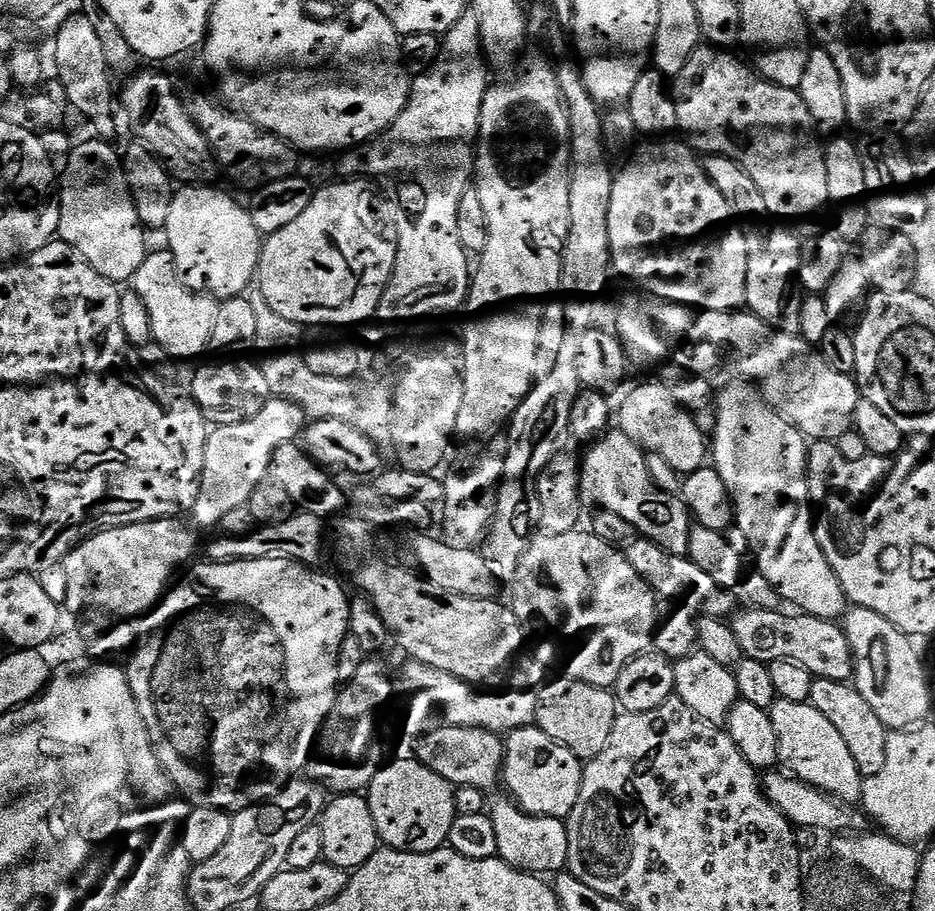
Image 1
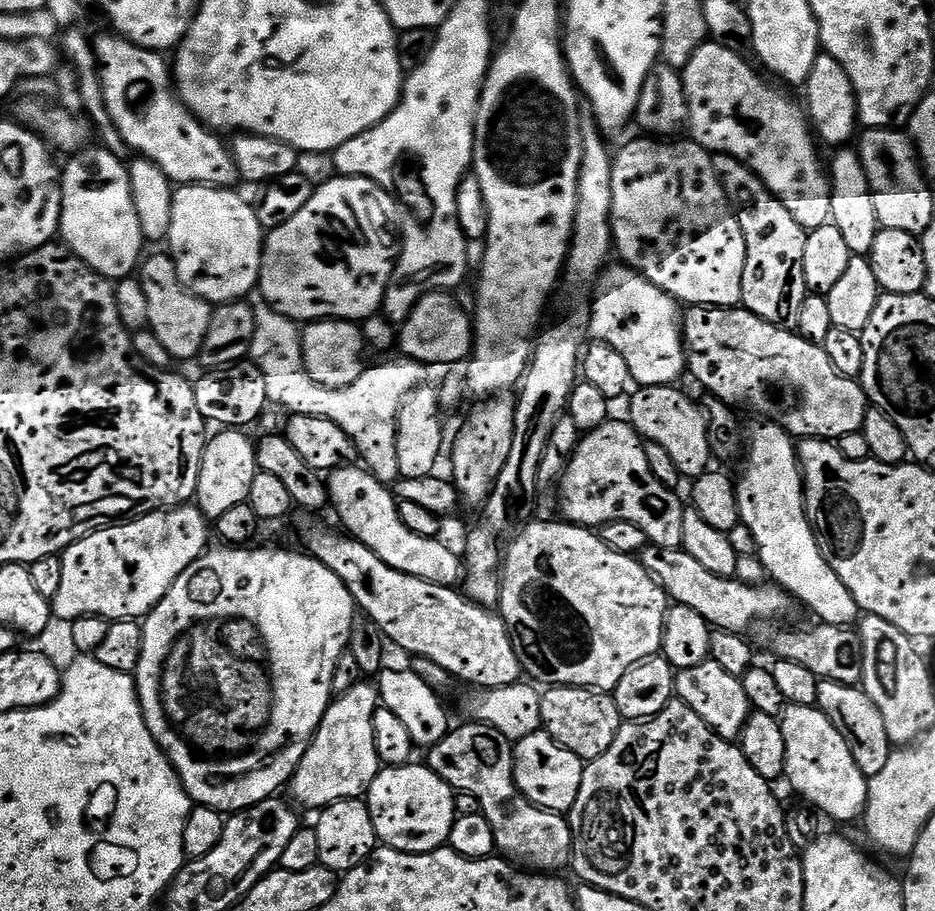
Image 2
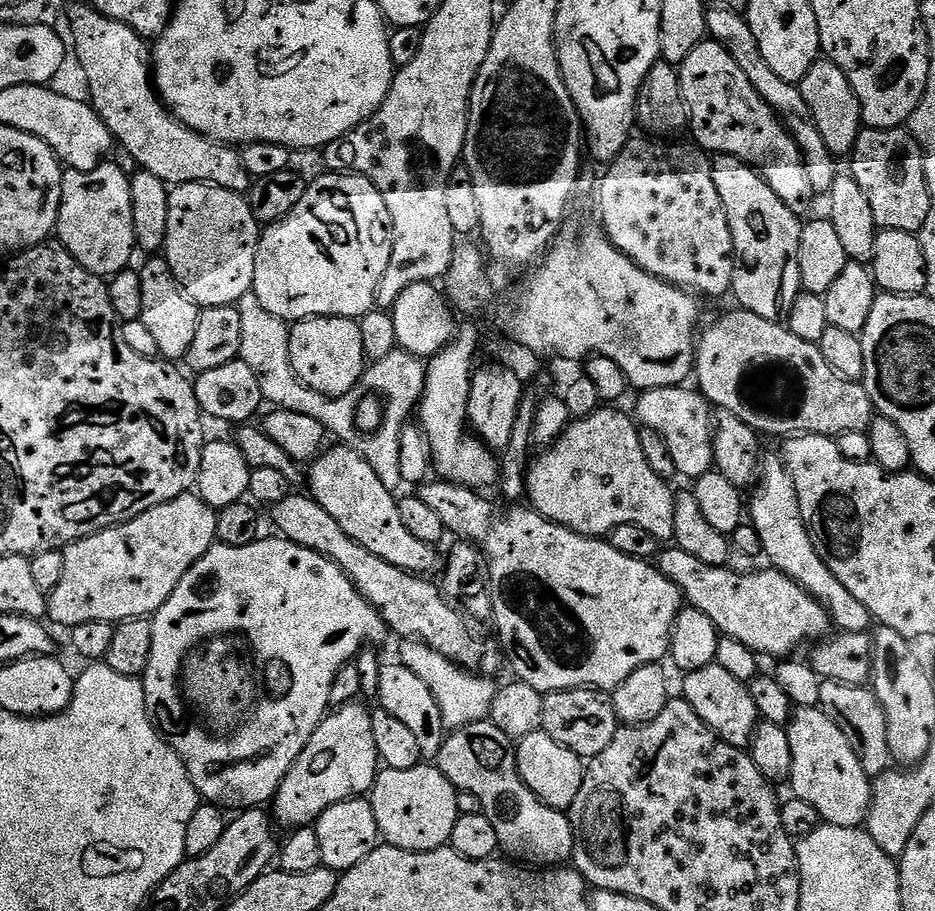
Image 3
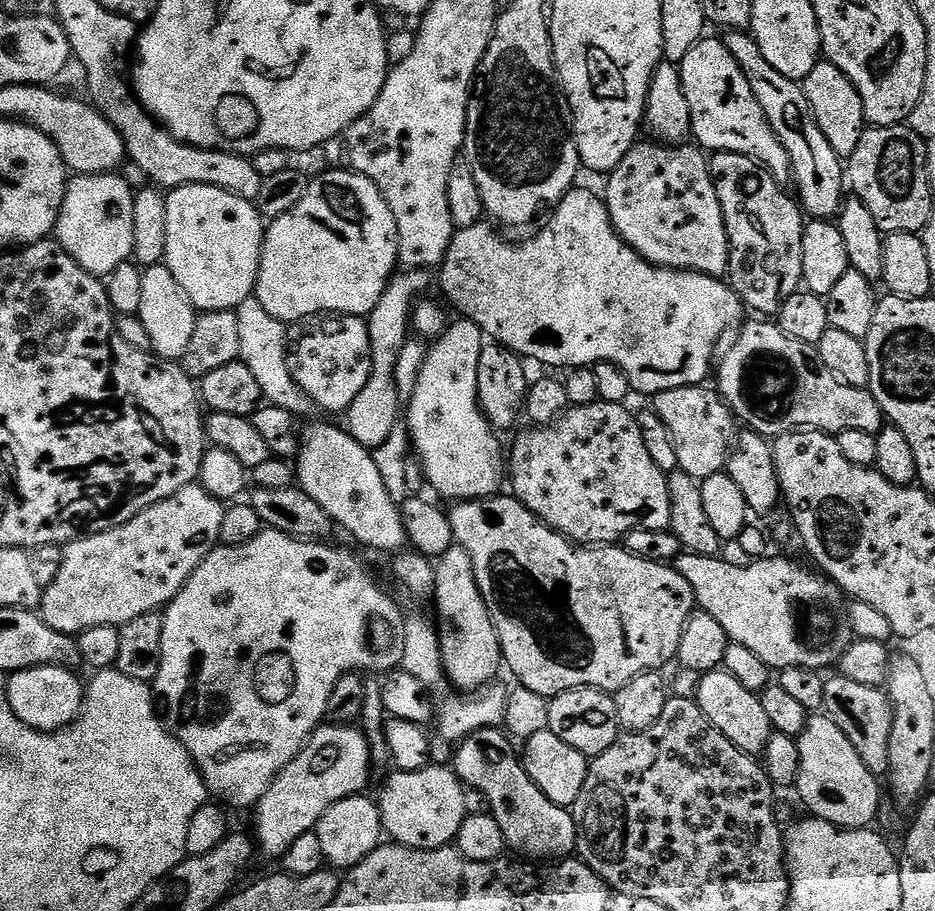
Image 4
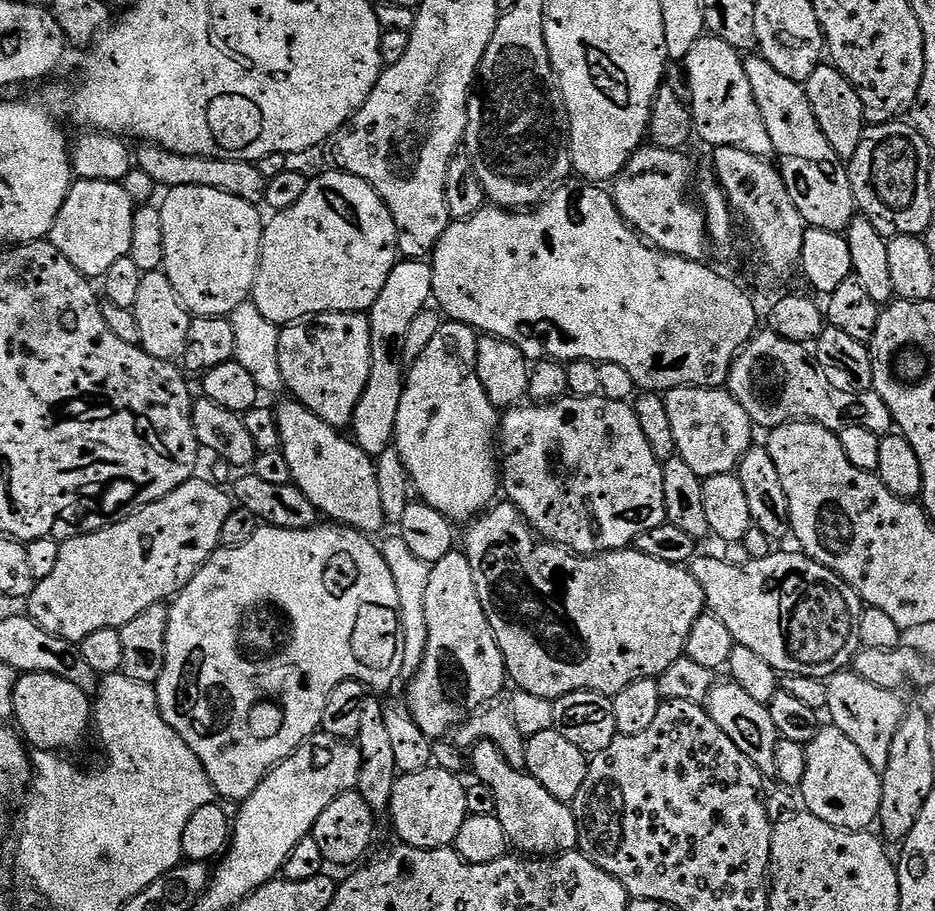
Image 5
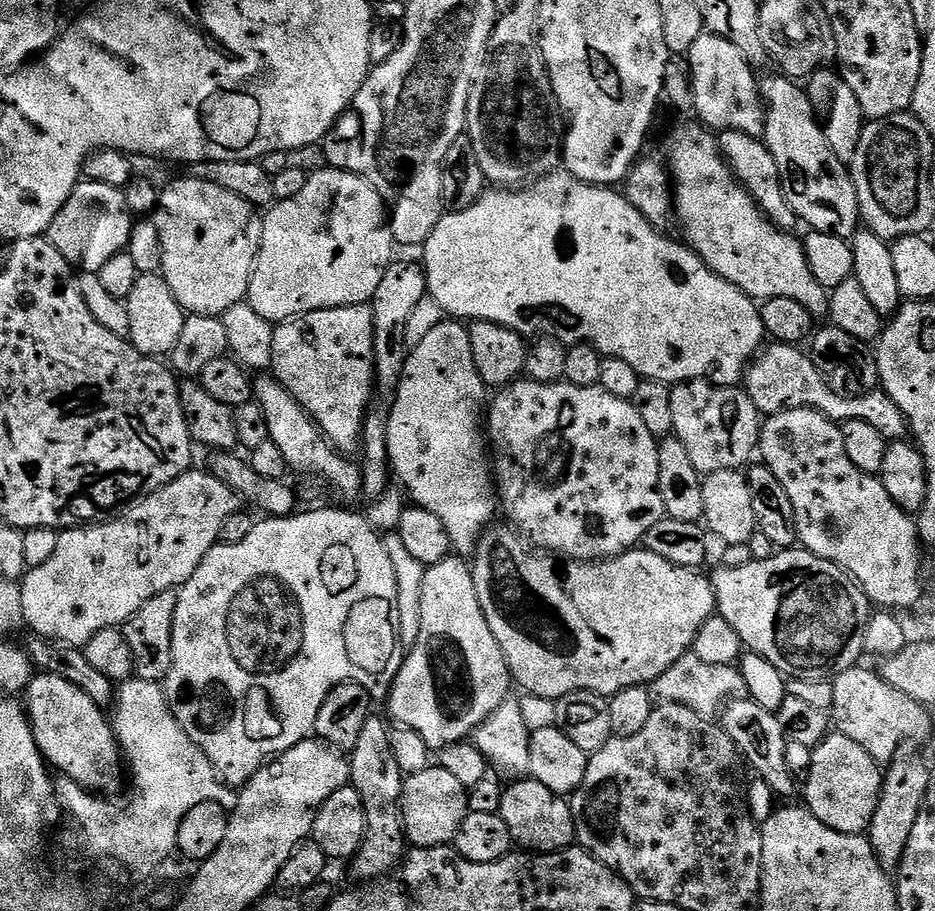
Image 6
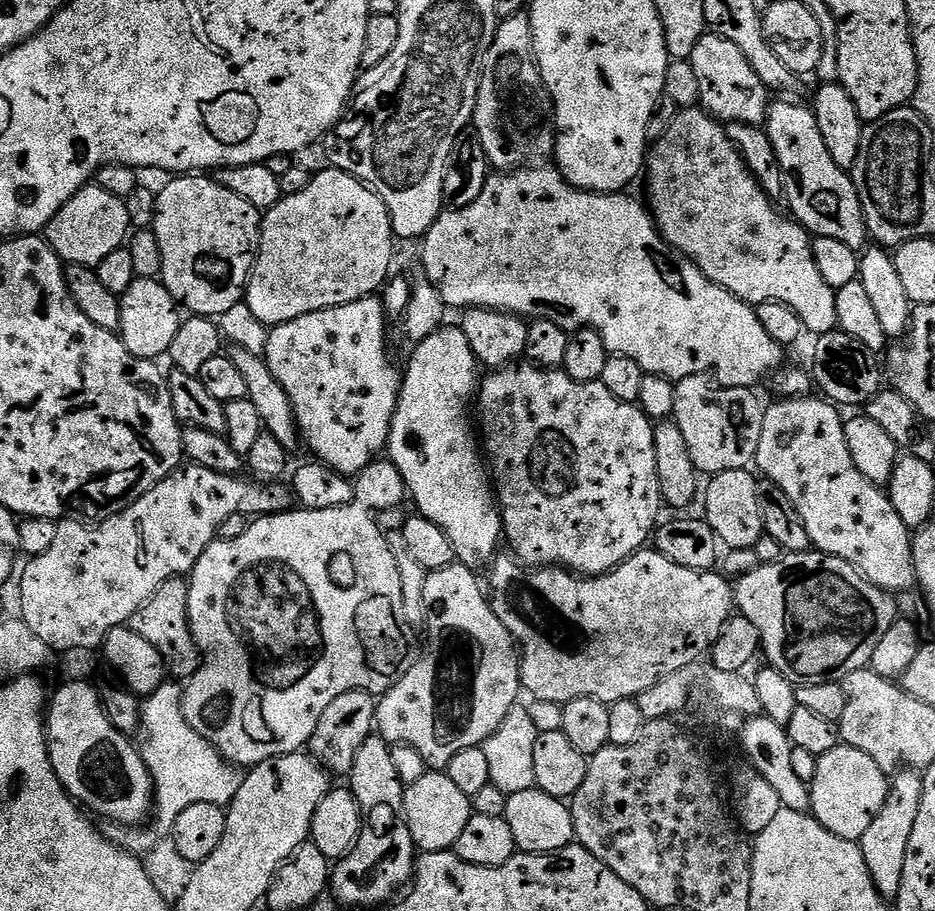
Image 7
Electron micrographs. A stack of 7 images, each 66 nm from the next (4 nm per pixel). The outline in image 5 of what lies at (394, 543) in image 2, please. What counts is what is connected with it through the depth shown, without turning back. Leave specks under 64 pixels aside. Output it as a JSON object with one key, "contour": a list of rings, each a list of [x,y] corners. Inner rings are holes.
{"contour":[[[285,398],[280,405],[275,405],[274,411],[280,435],[279,451],[290,466],[292,483],[314,502],[317,513],[365,534],[373,534],[385,527],[382,494],[376,477],[378,468],[373,457],[366,455],[341,429],[322,422],[318,414],[306,410],[306,406],[296,400]]]}

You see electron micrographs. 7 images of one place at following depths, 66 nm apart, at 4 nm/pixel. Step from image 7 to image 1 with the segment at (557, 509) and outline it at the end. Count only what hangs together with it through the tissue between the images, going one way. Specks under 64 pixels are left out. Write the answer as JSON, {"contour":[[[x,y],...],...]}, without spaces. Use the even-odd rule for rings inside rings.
{"contour":[[[612,430],[585,452],[588,453],[583,453],[580,465],[581,501],[585,505],[593,504],[593,509],[626,518],[643,539],[654,541],[662,550],[687,556],[694,521],[679,495],[664,493],[651,480],[644,449],[630,442],[624,432]]]}

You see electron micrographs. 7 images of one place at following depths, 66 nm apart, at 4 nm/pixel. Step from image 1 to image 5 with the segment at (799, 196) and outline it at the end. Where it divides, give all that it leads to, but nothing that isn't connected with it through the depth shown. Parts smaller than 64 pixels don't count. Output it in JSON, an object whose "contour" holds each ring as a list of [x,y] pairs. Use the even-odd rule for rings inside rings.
{"contour":[[[708,34],[696,43],[694,50],[690,50],[686,67],[695,135],[700,135],[712,148],[738,146],[738,150],[750,150],[750,154],[771,157],[774,142],[770,142],[770,130],[766,130],[758,102],[754,102],[754,90],[750,90],[741,53],[717,36]]]}

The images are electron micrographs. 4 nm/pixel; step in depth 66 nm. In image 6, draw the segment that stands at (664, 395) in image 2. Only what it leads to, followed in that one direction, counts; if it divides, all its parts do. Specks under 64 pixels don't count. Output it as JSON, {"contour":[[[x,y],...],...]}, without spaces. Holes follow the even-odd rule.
{"contour":[[[690,380],[671,389],[670,405],[673,433],[686,446],[701,474],[743,469],[749,463],[747,460],[757,455],[762,417],[747,391],[736,386],[720,388],[706,380]]]}

